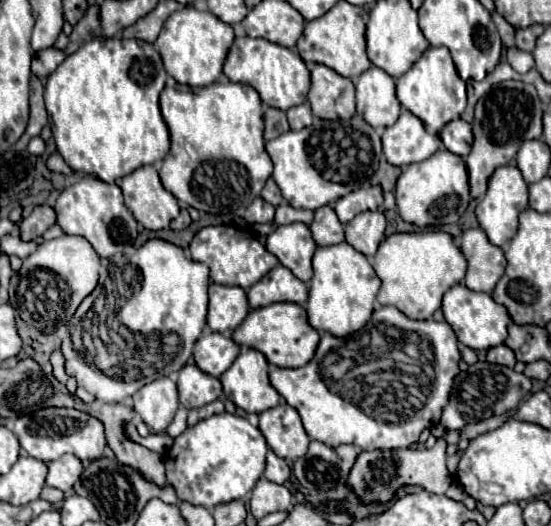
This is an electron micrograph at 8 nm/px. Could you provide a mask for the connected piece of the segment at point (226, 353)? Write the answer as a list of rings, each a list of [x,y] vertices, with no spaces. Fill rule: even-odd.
[[[209,333],[199,337],[193,351],[195,365],[211,377],[221,377],[223,371],[231,367],[237,355],[239,355],[239,345],[235,345],[233,339],[221,333]]]

